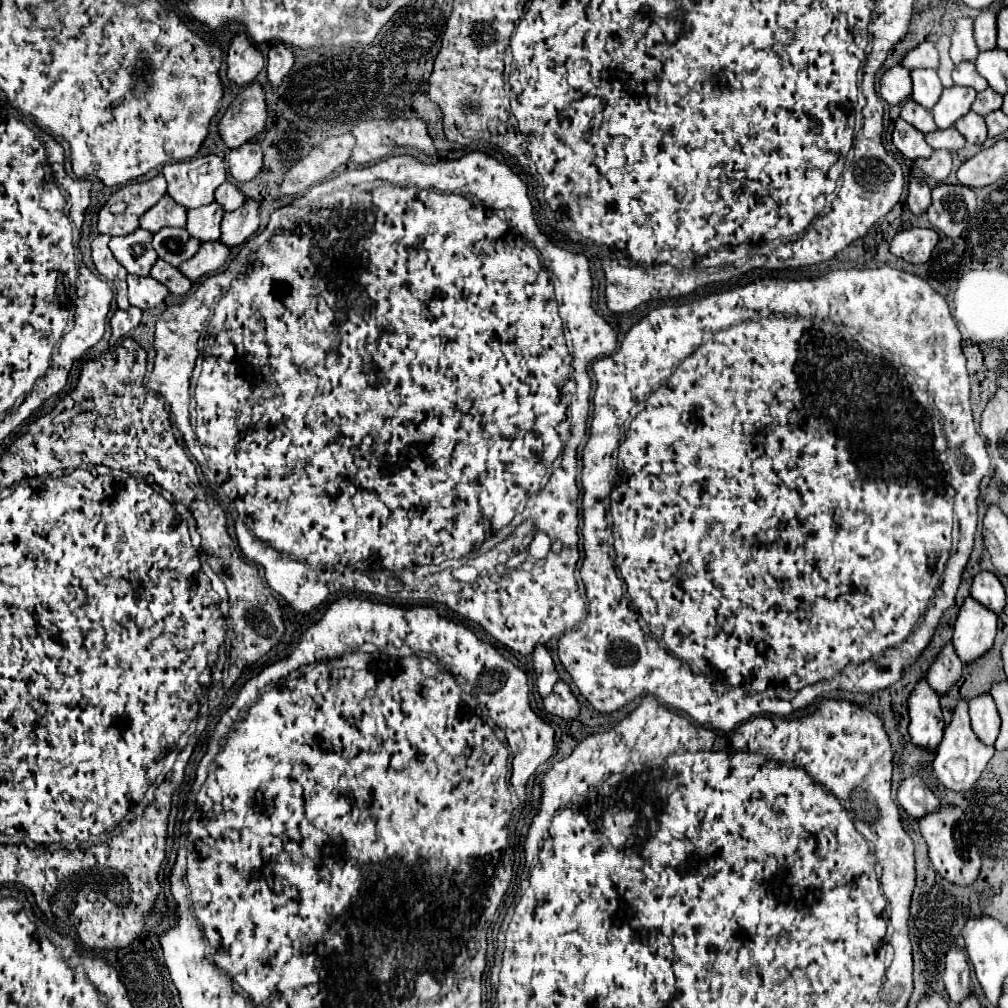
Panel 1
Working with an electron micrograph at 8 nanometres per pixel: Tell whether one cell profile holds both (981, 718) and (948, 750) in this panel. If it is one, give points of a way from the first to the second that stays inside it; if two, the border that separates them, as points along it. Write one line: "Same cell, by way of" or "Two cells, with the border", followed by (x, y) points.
Two cells, with the border (969, 701), (969, 717), (971, 720), (972, 730), (974, 730), (975, 735), (984, 744), (994, 745)

